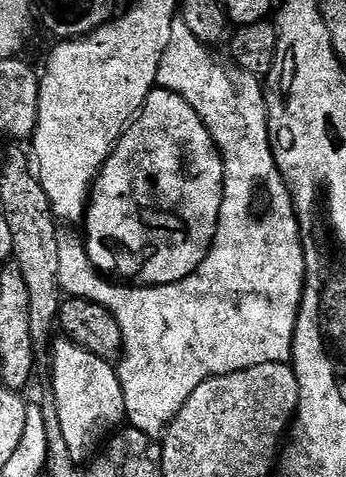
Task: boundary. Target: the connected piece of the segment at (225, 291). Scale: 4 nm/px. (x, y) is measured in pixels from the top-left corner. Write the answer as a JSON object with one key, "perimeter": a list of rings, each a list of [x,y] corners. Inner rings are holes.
{"perimeter":[[[180,16],[172,20],[168,48],[160,60],[157,85],[179,94],[200,116],[212,140],[218,145],[224,162],[224,192],[220,204],[220,220],[214,243],[208,256],[184,280],[167,286],[115,284],[103,276],[86,254],[83,239],[66,228],[59,233],[60,272],[63,291],[71,298],[87,298],[112,312],[122,333],[122,357],[116,363],[118,379],[126,401],[126,418],[133,429],[151,436],[166,433],[166,427],[184,408],[184,400],[204,384],[204,380],[221,374],[240,372],[256,364],[291,361],[294,352],[296,320],[306,287],[306,250],[302,246],[302,231],[294,214],[294,202],[274,163],[270,150],[270,129],[266,123],[266,95],[257,81],[246,80],[242,90],[230,79],[230,74],[214,62],[207,47],[188,29]],[[260,186],[266,186],[264,201],[270,207],[270,218],[254,222],[250,218],[250,194],[259,197]]]}

